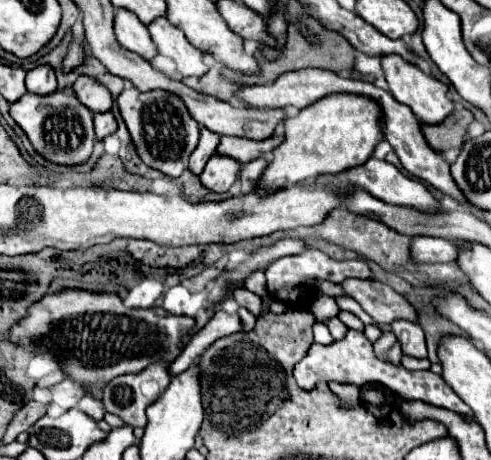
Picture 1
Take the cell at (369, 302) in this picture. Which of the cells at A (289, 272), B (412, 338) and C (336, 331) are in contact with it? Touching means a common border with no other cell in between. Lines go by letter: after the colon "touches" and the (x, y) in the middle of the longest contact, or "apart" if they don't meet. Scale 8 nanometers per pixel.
A: touches (356, 278)
B: touches (404, 319)
C: apart

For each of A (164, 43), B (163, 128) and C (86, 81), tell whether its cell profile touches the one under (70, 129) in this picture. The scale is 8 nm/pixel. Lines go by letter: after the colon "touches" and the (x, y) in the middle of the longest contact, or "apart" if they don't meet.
A: apart
B: apart
C: touches (80, 100)

